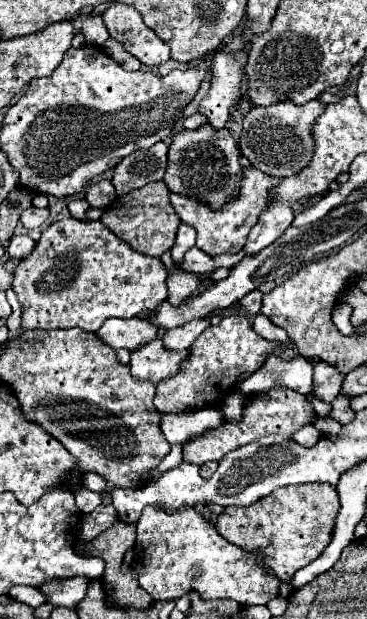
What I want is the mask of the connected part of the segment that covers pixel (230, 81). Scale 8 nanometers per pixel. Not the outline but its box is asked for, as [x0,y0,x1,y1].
[200,51,248,129]

